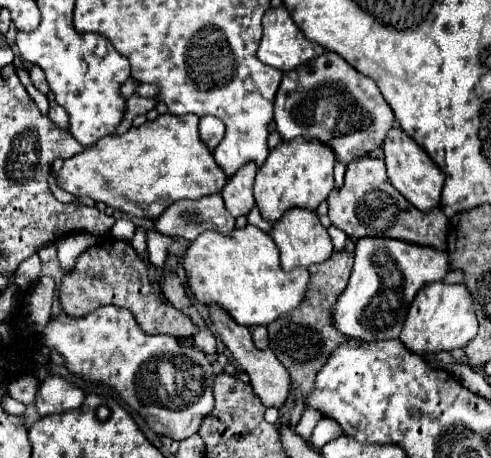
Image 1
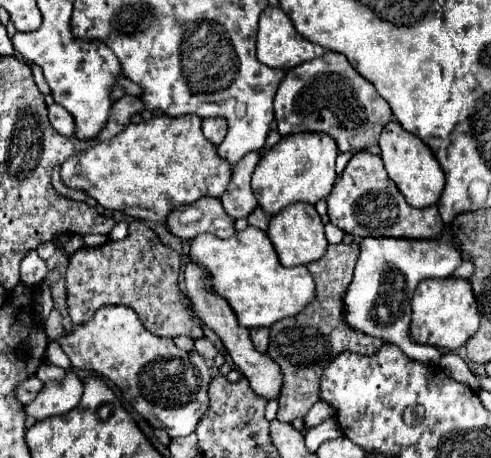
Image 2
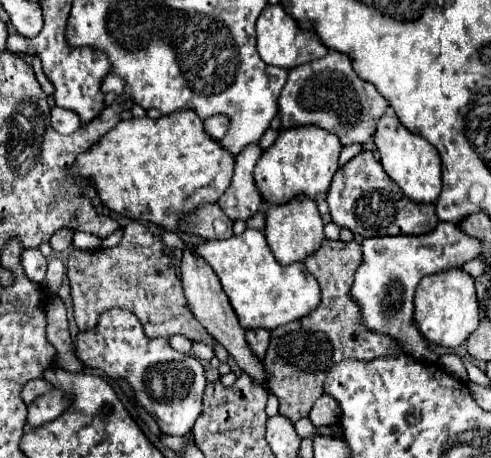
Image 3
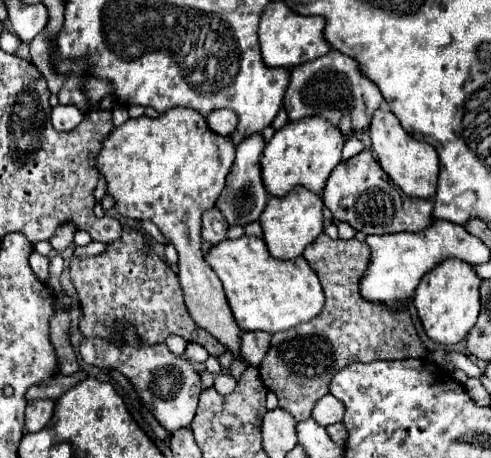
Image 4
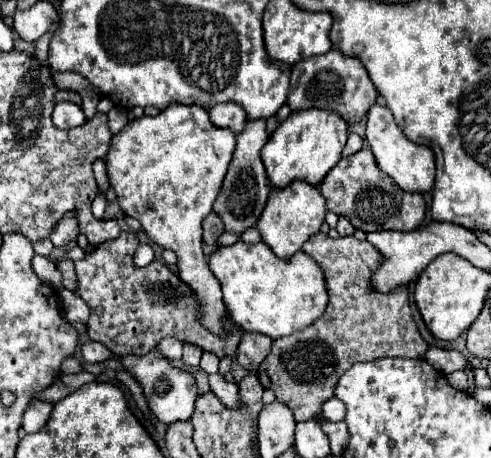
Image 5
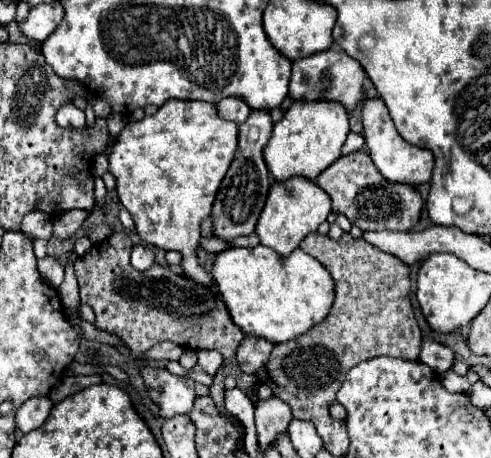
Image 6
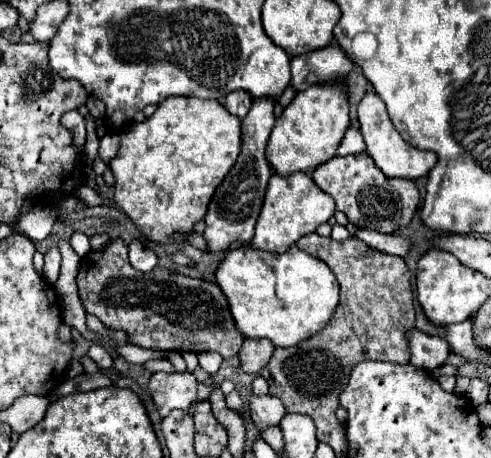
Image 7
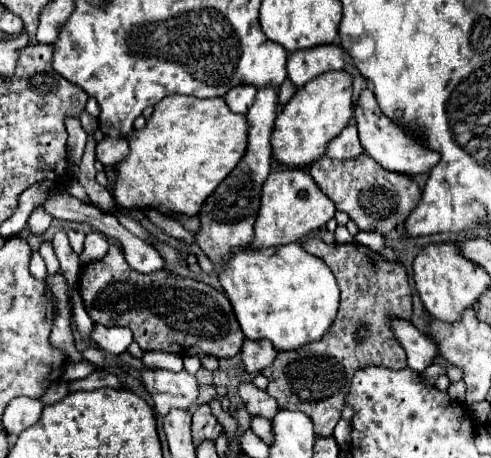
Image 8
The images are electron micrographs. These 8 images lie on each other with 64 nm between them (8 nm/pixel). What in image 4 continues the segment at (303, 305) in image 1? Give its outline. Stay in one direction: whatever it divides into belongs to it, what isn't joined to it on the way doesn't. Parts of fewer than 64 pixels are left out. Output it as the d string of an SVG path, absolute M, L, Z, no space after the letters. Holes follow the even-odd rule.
M324 232L304 252L306 262L318 274L326 294L324 308L318 316L302 322L286 332L276 332L270 350L258 366L260 378L268 390L278 396L280 408L290 412L294 420L310 418L314 404L328 394L332 372L352 362L372 360L404 360L426 354L408 310L392 312L380 304L368 304L358 294L358 282L368 266L368 244L352 240L332 240Z

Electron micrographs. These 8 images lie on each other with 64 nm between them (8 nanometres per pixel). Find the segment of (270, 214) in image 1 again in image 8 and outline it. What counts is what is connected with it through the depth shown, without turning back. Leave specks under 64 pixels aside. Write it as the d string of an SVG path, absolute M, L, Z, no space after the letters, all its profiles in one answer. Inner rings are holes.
M326 72L304 88L298 88L292 100L276 118L272 132L272 156L276 162L298 168L320 160L328 144L348 126L352 118L352 78L348 72Z

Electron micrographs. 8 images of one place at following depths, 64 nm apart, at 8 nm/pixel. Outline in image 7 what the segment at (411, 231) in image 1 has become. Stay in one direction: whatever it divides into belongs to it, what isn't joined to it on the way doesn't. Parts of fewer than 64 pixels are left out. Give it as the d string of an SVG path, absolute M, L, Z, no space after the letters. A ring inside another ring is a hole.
M360 152L360 154L352 154L352 156L336 156L328 162L324 162L322 166L318 166L314 172L312 172L312 180L326 192L334 198L336 202L336 210L344 212L346 218L358 226L358 228L372 228L376 232L394 232L394 230L402 230L406 228L416 210L418 210L418 204L420 204L420 192L416 188L416 184L412 180L394 180L394 178L386 178L378 168L376 164L372 162L372 158L366 154L366 152Z

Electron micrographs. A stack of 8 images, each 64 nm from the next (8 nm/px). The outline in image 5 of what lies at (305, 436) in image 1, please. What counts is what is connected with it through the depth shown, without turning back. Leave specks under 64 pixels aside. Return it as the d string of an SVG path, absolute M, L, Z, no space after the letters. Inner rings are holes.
M334 396L328 402L324 402L324 408L320 412L320 416L324 420L328 420L328 422L340 422L340 420L344 420L344 414L346 414L344 404L338 398L334 398Z

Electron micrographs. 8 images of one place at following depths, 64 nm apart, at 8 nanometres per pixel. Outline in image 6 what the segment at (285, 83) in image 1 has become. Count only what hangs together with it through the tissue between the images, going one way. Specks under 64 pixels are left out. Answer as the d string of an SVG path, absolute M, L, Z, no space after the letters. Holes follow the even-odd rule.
M328 48L324 52L312 54L308 58L300 58L292 62L292 76L290 76L290 98L292 100L332 100L340 102L348 112L356 110L360 102L366 100L364 94L364 78L366 72L358 60L350 58L340 48Z

